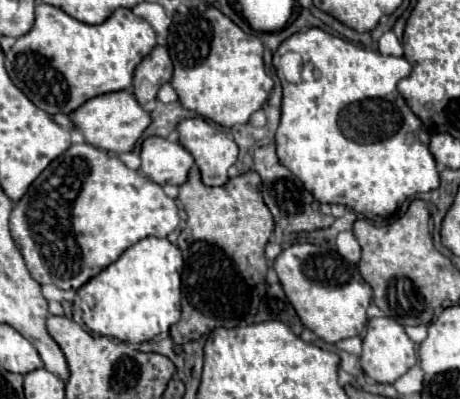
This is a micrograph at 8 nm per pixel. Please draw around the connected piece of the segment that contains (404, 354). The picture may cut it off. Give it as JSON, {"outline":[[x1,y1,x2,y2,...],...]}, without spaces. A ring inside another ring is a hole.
{"outline":[[391,317,369,319,367,333,363,337,363,353,361,353,361,367,363,371,375,379,377,383,395,383,401,375,405,375,415,363,417,363,417,345,427,337,428,326,423,325,399,325]]}

